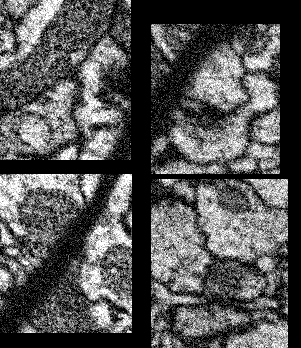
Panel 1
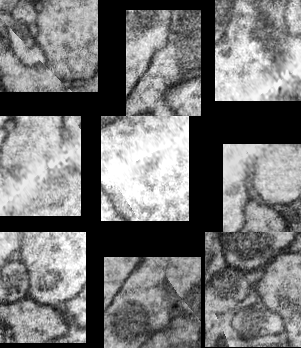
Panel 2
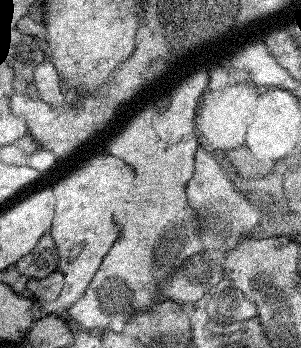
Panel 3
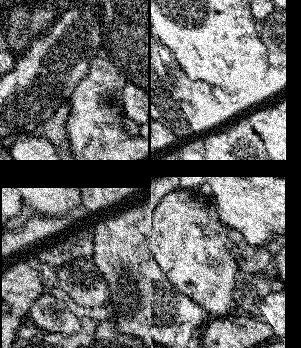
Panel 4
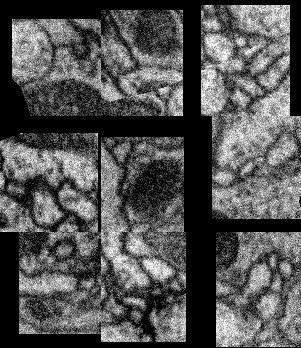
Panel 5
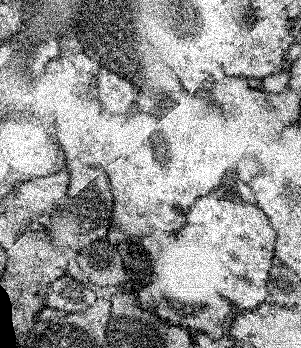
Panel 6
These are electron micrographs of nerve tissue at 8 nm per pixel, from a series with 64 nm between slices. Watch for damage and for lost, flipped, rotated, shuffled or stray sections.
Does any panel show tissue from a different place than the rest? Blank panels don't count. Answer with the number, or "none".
5

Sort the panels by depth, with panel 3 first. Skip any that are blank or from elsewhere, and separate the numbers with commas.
3, 2, 6, 4, 1

